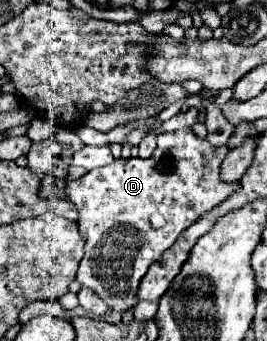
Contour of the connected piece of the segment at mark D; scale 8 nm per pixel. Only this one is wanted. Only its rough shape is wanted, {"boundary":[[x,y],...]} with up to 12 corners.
{"boundary":[[160,134],[68,182],[78,282],[134,308],[148,268],[224,202],[226,148]]}

